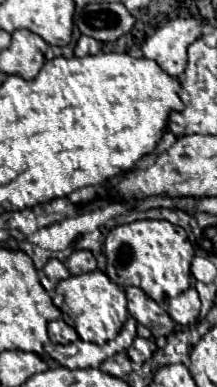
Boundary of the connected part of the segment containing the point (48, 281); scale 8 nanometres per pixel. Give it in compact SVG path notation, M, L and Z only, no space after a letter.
M52 258L52 260L48 260L48 264L38 272L38 276L40 276L42 286L44 286L48 292L52 292L60 280L64 280L64 278L70 276L70 272L68 272L68 268L66 268L60 260Z

